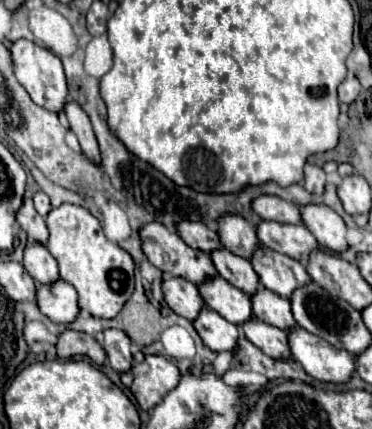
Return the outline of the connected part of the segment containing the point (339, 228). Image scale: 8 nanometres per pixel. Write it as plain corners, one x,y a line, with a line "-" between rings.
304,204
300,206
304,226
316,236
318,244
330,252
340,252
348,246
344,220
326,204

